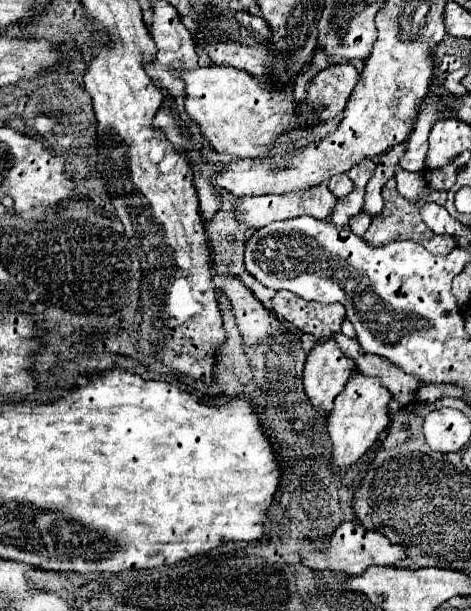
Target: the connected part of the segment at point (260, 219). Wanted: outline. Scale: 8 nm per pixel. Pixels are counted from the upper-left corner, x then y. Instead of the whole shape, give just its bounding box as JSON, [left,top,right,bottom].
[235,184,337,228]

